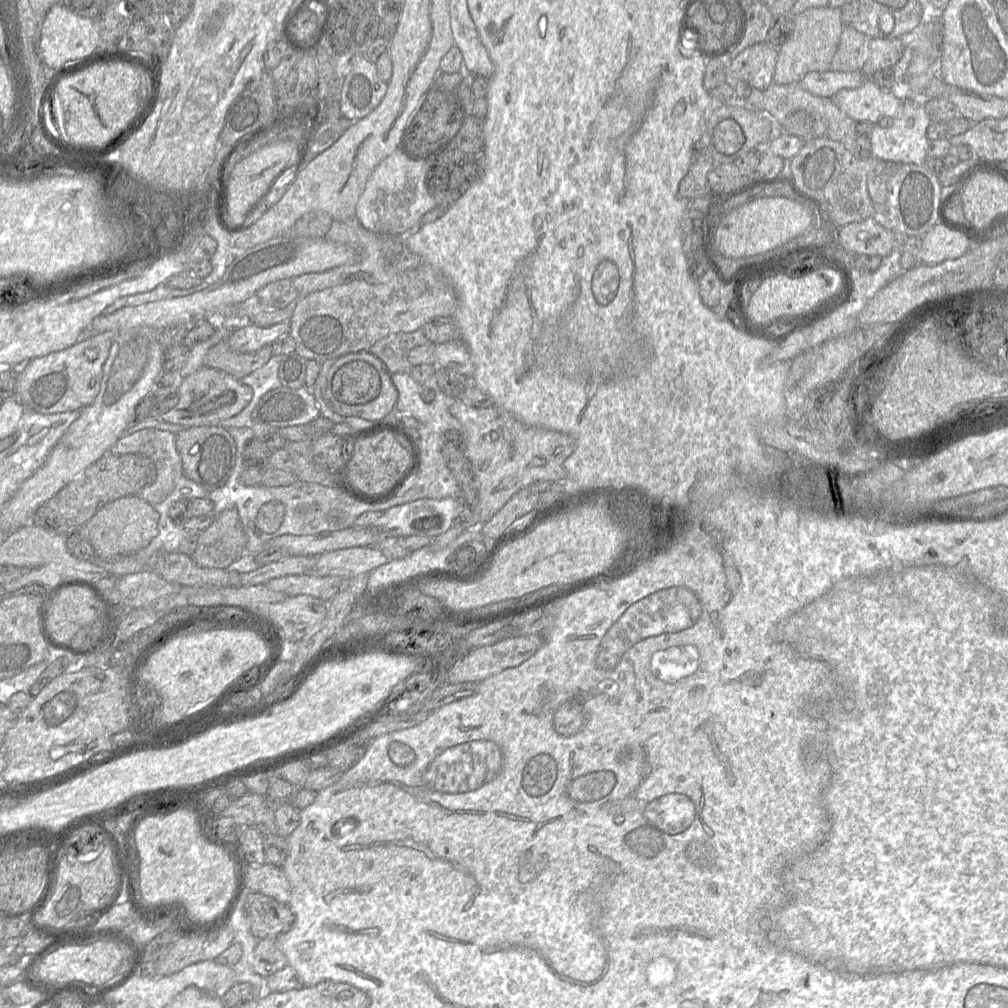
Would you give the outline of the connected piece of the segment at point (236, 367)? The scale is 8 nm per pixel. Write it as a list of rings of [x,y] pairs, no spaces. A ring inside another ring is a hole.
[[[223,340],[208,350],[204,366],[218,369],[240,380],[263,367],[272,355],[271,345],[265,345],[256,352],[238,353],[229,347],[227,340]]]

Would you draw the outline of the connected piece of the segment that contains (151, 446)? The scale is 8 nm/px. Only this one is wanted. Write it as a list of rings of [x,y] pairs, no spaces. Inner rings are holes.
[[[145,428],[131,434],[124,434],[112,446],[110,452],[114,454],[142,454],[153,461],[157,469],[155,481],[135,494],[150,504],[157,504],[165,500],[183,476],[181,457],[176,449],[175,434],[169,431]]]

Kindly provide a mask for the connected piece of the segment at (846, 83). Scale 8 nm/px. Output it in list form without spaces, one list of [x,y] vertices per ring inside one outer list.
[[[829,69],[810,72],[799,84],[815,96],[831,98],[843,89],[860,87],[867,79],[862,71],[838,72]]]

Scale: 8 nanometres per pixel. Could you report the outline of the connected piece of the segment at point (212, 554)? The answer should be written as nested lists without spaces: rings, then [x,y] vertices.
[[[236,508],[219,513],[211,525],[199,533],[198,543],[191,555],[194,562],[206,568],[225,569],[246,552],[247,535]]]

